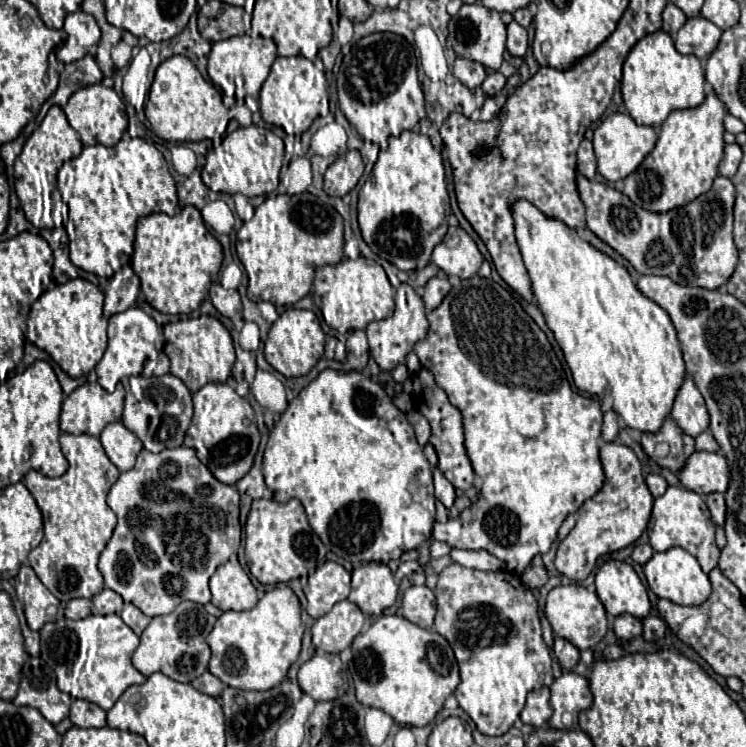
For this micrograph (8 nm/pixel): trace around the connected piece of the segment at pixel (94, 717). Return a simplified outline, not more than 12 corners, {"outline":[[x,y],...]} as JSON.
{"outline":[[87,700],[71,704],[79,728],[103,728],[105,710]]}

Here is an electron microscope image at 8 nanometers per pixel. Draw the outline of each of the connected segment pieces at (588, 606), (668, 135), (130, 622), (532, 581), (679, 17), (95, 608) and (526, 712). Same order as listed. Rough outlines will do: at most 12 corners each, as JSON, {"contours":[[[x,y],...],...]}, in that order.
{"contours":[[[583,586],[549,592],[545,616],[555,636],[579,650],[609,630],[607,612]],[[711,92],[663,122],[623,194],[667,212],[711,190],[723,102]],[[125,604],[121,618],[141,636],[149,618],[133,604]],[[535,556],[521,574],[529,588],[547,584],[549,574],[541,556]],[[673,2],[663,10],[663,30],[675,36],[687,16]],[[103,588],[91,601],[93,614],[119,614],[123,598]],[[549,688],[527,694],[521,720],[533,728],[547,726],[553,714]]]}

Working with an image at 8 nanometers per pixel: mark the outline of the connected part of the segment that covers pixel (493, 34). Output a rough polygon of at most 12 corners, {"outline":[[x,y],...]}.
{"outline":[[483,4],[449,20],[457,56],[499,70],[505,24]]}

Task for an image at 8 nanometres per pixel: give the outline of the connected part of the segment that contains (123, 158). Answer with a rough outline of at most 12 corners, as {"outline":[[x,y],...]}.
{"outline":[[141,138],[83,146],[57,174],[77,268],[111,278],[135,222],[179,208]]}

